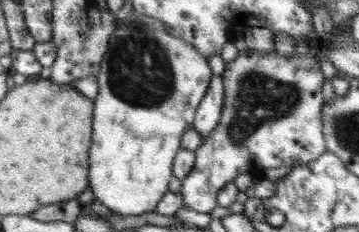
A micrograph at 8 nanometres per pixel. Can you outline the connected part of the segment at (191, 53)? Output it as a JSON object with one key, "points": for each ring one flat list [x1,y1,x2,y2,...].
{"points":[[147,16,116,18,115,30,96,75,98,94,93,101,88,176,88,187,93,191,95,200,123,216,139,216,155,211,168,191,173,177,172,166,182,149,183,135,193,126,199,102,209,90,211,76,207,58,190,43,169,34,165,22]]}

